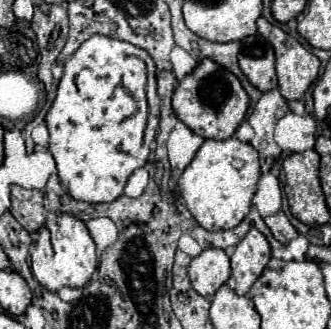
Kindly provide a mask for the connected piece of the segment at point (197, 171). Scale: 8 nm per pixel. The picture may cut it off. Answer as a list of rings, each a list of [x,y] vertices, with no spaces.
[[[235,137],[225,141],[207,139],[199,147],[195,159],[181,173],[177,185],[187,209],[197,219],[197,223],[207,231],[221,231],[237,227],[249,213],[259,177],[259,155],[249,143],[241,143]]]

